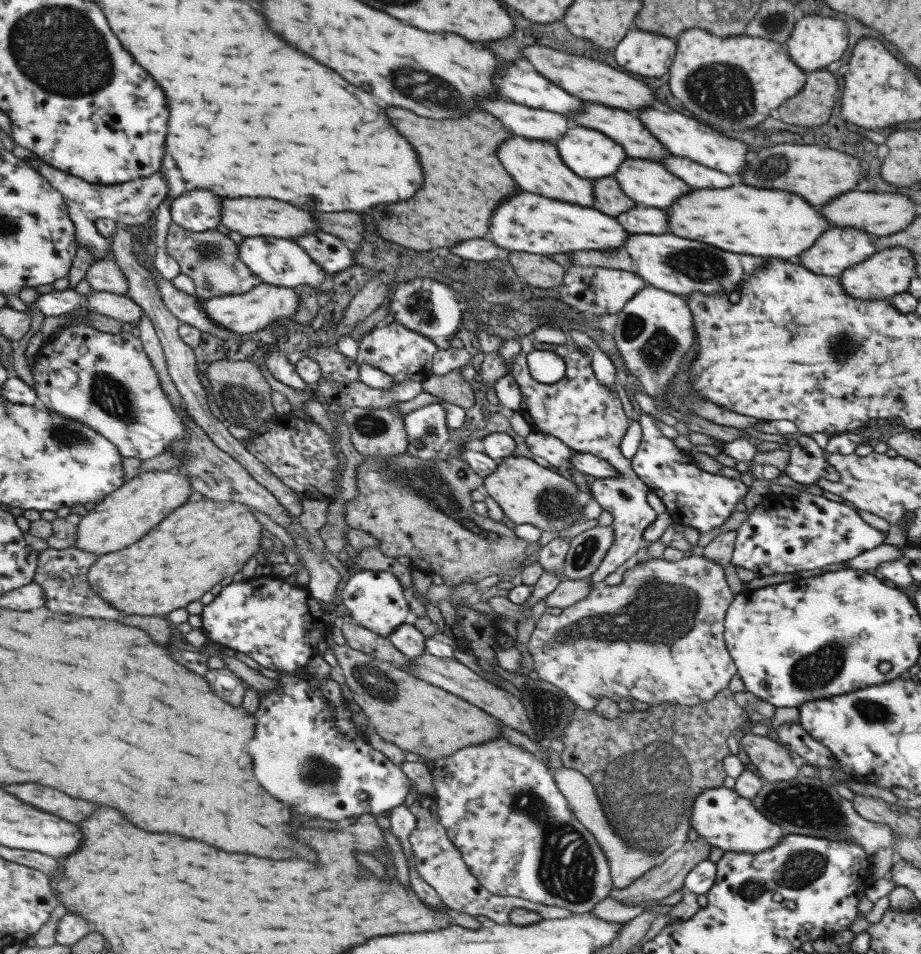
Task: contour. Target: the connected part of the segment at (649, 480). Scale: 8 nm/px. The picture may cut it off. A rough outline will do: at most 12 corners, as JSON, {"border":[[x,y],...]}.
{"border":[[652,417],[634,472],[674,523],[718,530],[749,488],[702,471]]}

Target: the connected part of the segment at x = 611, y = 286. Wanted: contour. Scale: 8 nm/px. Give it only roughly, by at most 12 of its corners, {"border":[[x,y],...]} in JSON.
{"border":[[571,266],[560,299],[602,318],[644,287],[639,275]]}

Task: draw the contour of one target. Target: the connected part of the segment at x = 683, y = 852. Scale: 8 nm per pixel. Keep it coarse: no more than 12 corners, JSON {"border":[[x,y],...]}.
{"border":[[688,841],[625,889],[609,896],[644,904],[684,889],[686,875],[711,844]]}

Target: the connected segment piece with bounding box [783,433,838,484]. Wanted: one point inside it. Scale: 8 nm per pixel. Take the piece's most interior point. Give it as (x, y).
(808, 463)

